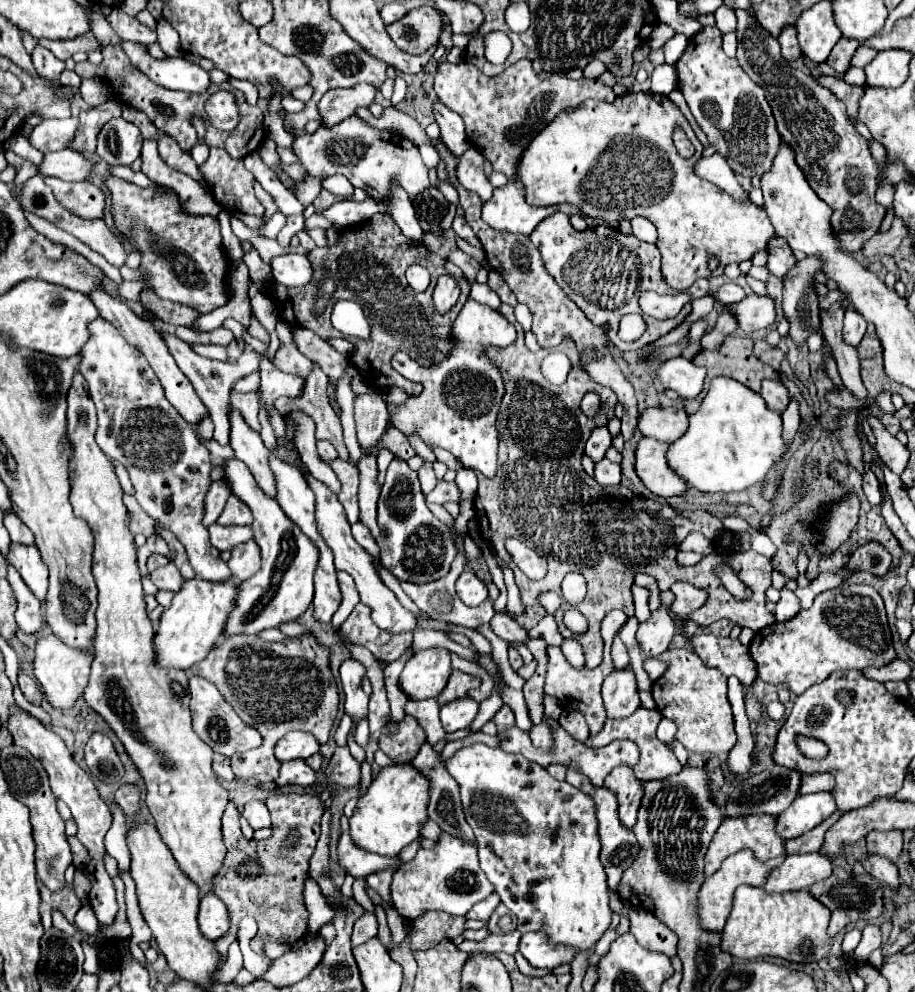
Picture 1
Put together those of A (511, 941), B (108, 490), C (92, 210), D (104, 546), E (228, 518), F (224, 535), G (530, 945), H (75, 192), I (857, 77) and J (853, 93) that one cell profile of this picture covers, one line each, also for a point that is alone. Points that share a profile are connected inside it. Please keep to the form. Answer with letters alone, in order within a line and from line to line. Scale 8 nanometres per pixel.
A
B D
C H
E
F
G
I
J

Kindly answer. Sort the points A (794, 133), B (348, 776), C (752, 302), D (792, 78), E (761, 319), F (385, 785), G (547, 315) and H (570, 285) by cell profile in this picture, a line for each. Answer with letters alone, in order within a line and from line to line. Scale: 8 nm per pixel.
A D
B
C E
F
G
H

